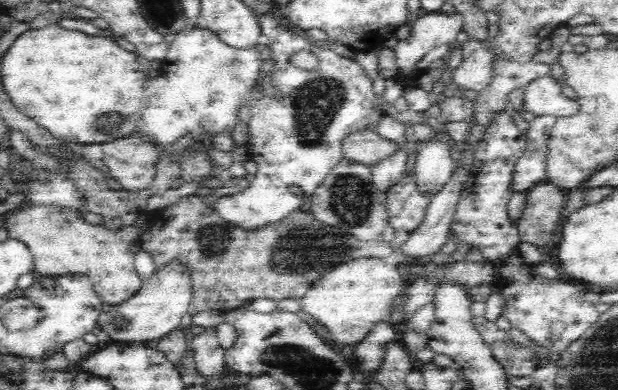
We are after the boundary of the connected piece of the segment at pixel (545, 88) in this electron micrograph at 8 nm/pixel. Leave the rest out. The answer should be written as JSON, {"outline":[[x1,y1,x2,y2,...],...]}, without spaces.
{"outline":[[546,75,534,78,524,87,523,110,535,116,550,114,556,117,574,116,581,111,577,100,569,99,562,93,561,85]]}

